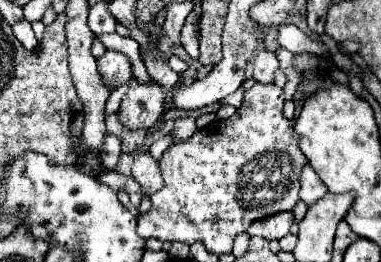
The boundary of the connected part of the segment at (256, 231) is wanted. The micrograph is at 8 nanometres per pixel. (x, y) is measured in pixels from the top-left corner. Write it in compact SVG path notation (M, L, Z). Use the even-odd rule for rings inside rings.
M279 212L275 216L269 216L265 220L259 220L249 226L249 236L261 236L265 240L281 240L285 234L289 234L289 228L293 224L291 212Z

